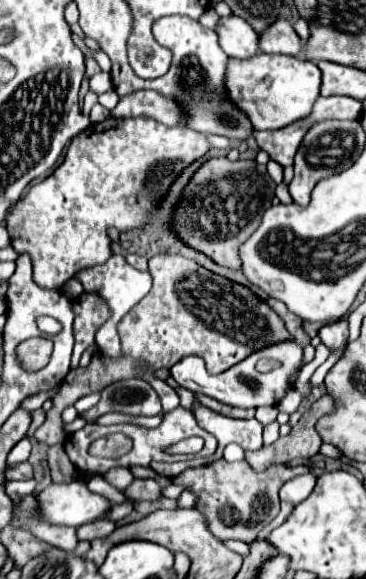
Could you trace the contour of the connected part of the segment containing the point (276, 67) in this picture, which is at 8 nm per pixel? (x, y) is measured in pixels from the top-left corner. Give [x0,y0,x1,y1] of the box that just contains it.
[225,53,321,129]

